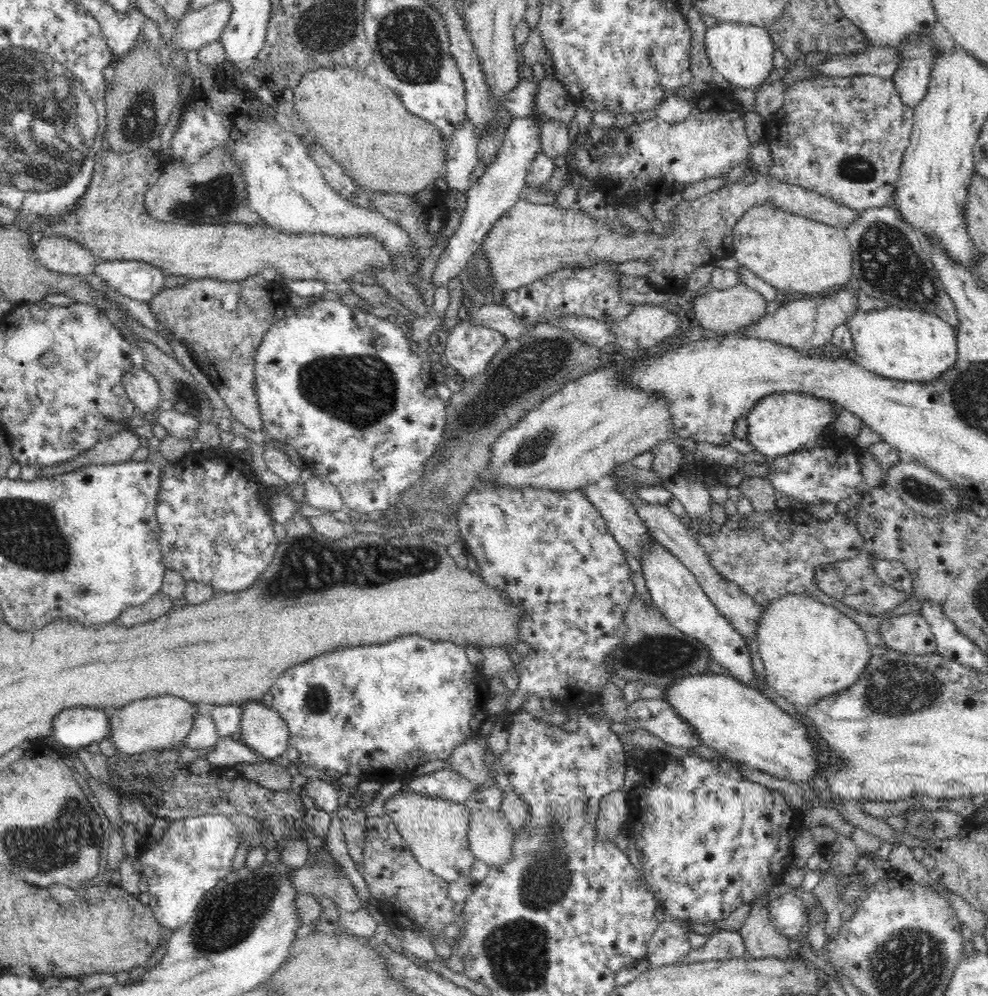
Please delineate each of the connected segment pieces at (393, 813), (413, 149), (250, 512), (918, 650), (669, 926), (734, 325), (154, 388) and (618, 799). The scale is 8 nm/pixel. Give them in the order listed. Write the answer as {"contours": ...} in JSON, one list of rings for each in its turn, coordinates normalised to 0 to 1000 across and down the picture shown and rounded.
{"contours":[[[[405,795],[391,803],[388,811],[428,872],[447,881],[454,887],[476,879],[481,859],[475,850],[475,811],[447,801],[431,800],[422,796]]],[[[356,68],[320,70],[320,72],[312,72],[312,74],[308,74],[308,78],[305,78],[305,80],[306,82],[304,82],[302,86],[299,86],[297,90],[297,102],[303,120],[305,121],[305,126],[309,126],[316,136],[320,137],[320,144],[336,157],[346,169],[348,169],[350,176],[354,176],[354,179],[356,179],[362,187],[370,187],[370,189],[374,189],[374,191],[383,191],[385,194],[407,194],[410,196],[418,196],[421,193],[441,186],[443,179],[447,177],[447,173],[450,170],[449,167],[451,161],[451,146],[446,133],[444,133],[442,127],[435,124],[432,120],[429,120],[416,112],[413,112],[413,110],[407,106],[407,102],[403,100],[403,96],[401,96],[395,88],[391,88],[391,86],[387,86],[387,84],[374,80],[372,76],[368,76],[366,72],[360,72],[360,70],[356,70]]],[[[205,450],[201,453],[194,452],[185,461],[176,465],[170,465],[164,472],[162,494],[160,494],[160,506],[157,512],[159,523],[161,524],[161,532],[164,535],[162,546],[168,570],[181,574],[189,583],[212,586],[218,593],[238,595],[255,588],[255,586],[259,584],[259,581],[271,570],[273,564],[276,563],[279,551],[281,550],[281,543],[279,542],[279,536],[276,531],[277,523],[275,523],[273,517],[271,517],[273,513],[272,510],[269,487],[260,484],[259,477],[257,477],[253,466],[246,464],[246,462],[239,459],[237,455],[233,454],[223,457],[223,455],[219,455],[219,450]]],[[[927,615],[897,618],[890,631],[902,653],[911,657],[946,657],[948,647],[938,622]]],[[[682,924],[668,926],[655,952],[657,972],[663,973],[687,966],[699,953],[696,937]]],[[[748,283],[735,291],[719,291],[704,297],[700,303],[700,313],[711,329],[726,335],[743,335],[749,328],[760,326],[769,321],[775,313],[776,301],[767,292]]],[[[146,368],[128,371],[123,385],[141,417],[154,416],[163,406],[161,384]]],[[[636,793],[615,797],[606,809],[603,835],[606,841],[621,845],[628,832],[635,827],[638,820]]]]}

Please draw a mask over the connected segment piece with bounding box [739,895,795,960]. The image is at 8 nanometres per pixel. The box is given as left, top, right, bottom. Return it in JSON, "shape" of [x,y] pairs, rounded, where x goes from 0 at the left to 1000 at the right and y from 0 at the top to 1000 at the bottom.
{"shape":[[[775,899],[765,902],[760,908],[757,922],[748,936],[754,946],[755,954],[752,962],[798,962],[805,953],[800,942],[794,941],[780,927],[778,921],[778,907]]]}

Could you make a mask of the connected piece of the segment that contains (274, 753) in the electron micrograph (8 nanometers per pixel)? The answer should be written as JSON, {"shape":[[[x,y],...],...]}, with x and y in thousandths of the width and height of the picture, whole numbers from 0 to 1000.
{"shape":[[[249,705],[245,710],[244,739],[265,762],[281,761],[293,751],[293,732],[281,713],[264,705]]]}

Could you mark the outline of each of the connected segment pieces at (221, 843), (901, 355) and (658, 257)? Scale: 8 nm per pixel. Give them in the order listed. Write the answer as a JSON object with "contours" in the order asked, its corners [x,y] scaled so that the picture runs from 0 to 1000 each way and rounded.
{"contours":[[[[205,817],[174,824],[160,847],[154,847],[140,859],[143,882],[150,886],[151,908],[157,923],[174,935],[188,928],[209,897],[234,878],[241,847],[237,826],[230,819]]],[[[903,306],[897,311],[868,312],[858,324],[863,339],[863,362],[895,380],[941,384],[969,360],[969,332],[947,315]]],[[[766,172],[705,201],[688,203],[682,213],[683,223],[677,228],[673,227],[674,238],[666,237],[660,231],[650,233],[638,228],[636,234],[628,234],[628,231],[620,231],[612,223],[602,223],[589,212],[569,210],[563,206],[537,205],[527,199],[496,228],[495,235],[488,243],[488,253],[496,268],[494,281],[476,278],[475,285],[484,293],[511,293],[535,286],[570,267],[592,270],[613,260],[630,264],[651,259],[660,266],[660,271],[654,276],[660,289],[684,295],[693,291],[696,276],[706,267],[723,265],[730,259],[742,257],[743,226],[761,207],[775,205],[852,230],[862,227],[869,218],[866,211],[850,206],[837,197],[808,186],[787,183]]]]}

